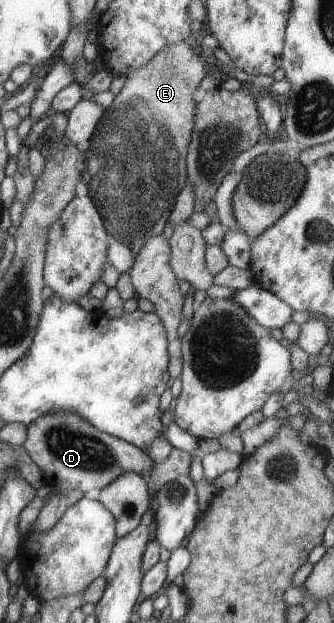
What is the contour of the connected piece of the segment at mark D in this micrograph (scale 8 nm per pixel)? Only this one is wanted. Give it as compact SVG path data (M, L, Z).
M61 410L39 417L31 423L22 446L42 469L50 486L58 491L80 490L84 497L91 500L98 499L99 493L123 473L134 472L142 476L150 472L155 464L143 449L102 433L79 416Z

